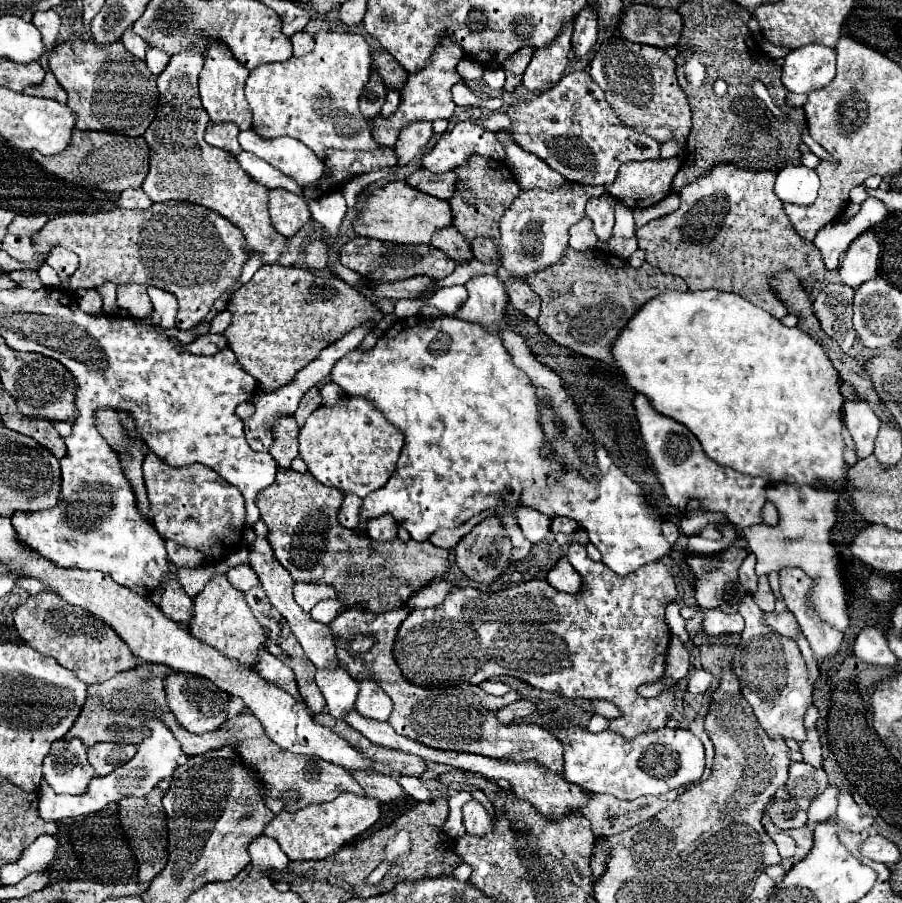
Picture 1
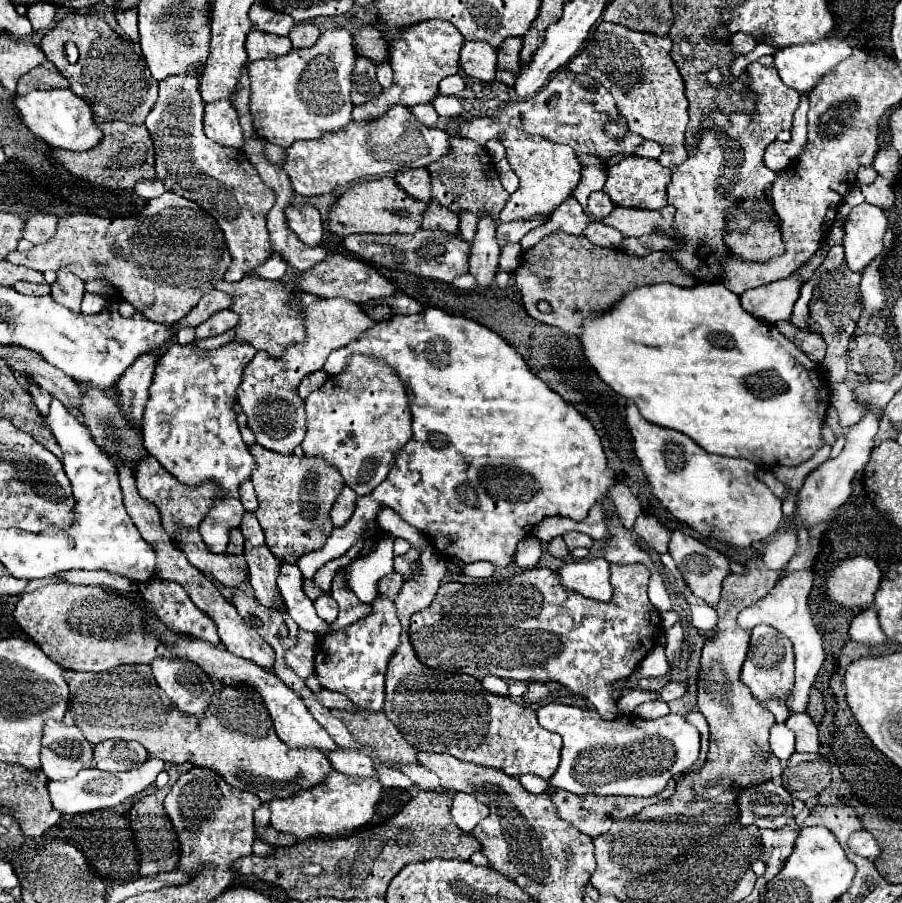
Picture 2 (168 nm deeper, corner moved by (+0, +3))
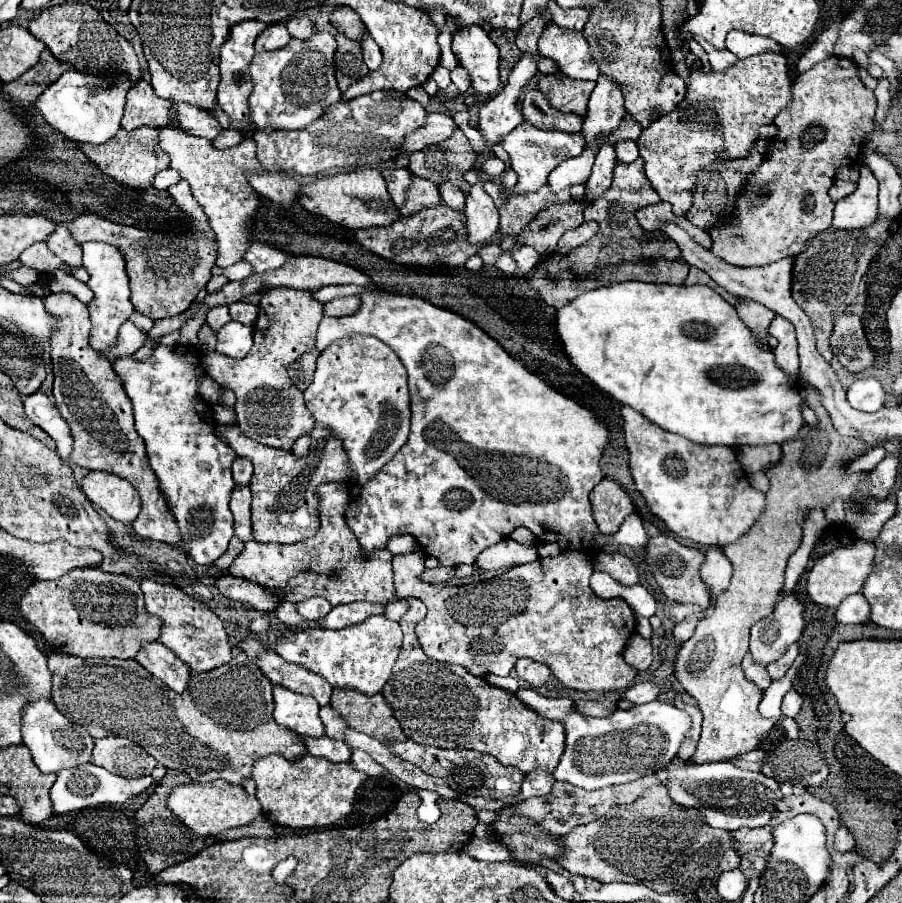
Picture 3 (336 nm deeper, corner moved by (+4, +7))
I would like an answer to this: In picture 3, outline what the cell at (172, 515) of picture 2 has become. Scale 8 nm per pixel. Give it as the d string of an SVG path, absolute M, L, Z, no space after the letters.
M89 471L81 479L81 489L91 503L105 509L117 521L131 523L139 514L141 500L138 492L127 480L116 475Z

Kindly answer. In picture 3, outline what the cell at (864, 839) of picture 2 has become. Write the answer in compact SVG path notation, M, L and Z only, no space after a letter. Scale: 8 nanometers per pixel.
M839 827L837 829L833 849L835 851L853 851L855 849L855 839L853 839L853 835L845 827Z

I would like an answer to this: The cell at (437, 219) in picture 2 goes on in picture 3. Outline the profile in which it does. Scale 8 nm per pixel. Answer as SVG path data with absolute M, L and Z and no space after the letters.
M411 175L411 185L405 197L405 203L401 205L401 215L413 215L421 211L421 207L435 207L441 203L441 195L437 191L435 183L429 183L429 179Z

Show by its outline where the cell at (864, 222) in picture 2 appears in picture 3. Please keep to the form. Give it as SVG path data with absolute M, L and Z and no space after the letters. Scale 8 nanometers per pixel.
M861 167L857 191L839 199L833 211L835 229L867 227L877 217L877 179L867 167Z

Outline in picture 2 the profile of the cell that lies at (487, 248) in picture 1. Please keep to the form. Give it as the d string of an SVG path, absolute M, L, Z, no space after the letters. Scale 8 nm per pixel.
M463 211L459 215L461 223L459 223L459 231L461 231L461 239L465 239L467 243L473 243L473 235L477 231L477 223L479 223L479 217L469 213L469 211Z

